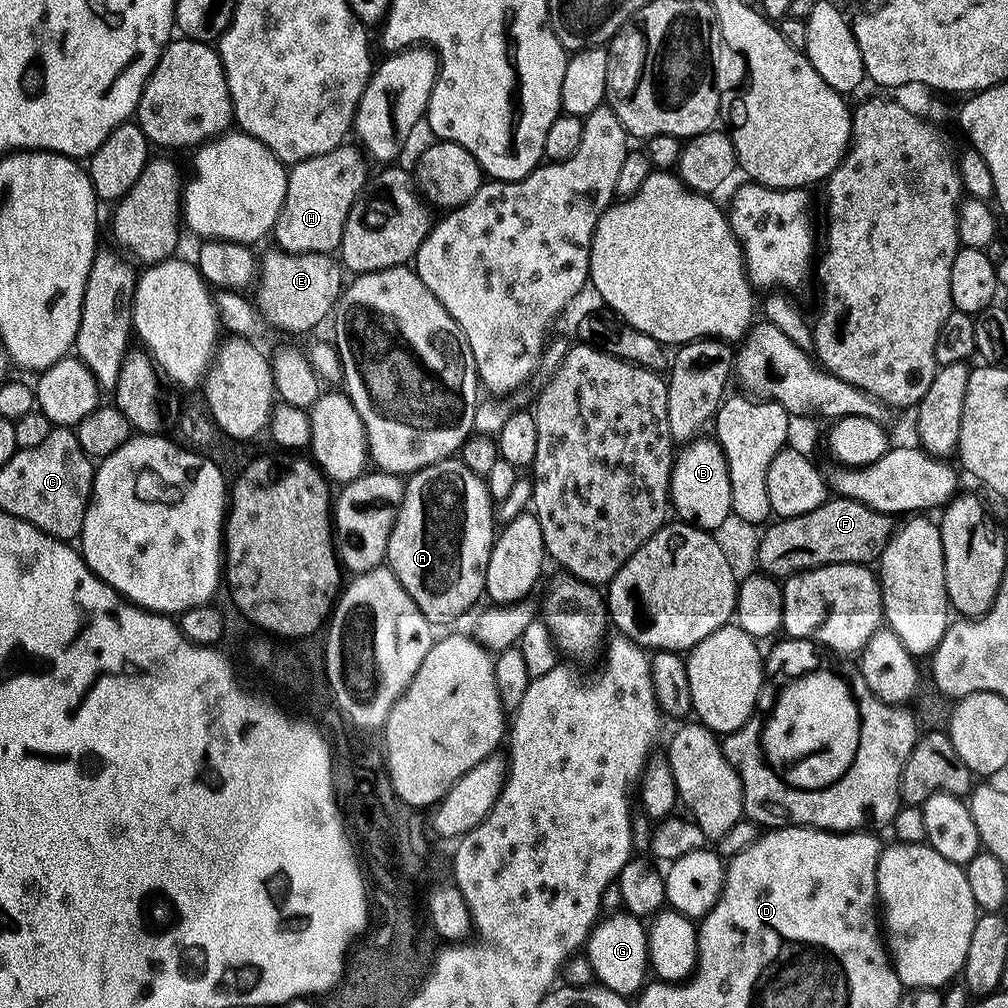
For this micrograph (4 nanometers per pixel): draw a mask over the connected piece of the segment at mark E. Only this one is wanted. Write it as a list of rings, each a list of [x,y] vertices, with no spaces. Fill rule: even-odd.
[[[271,250],[258,260],[254,285],[254,303],[265,325],[284,332],[308,332],[333,315],[342,291],[342,268],[331,255],[323,252],[281,252]]]

